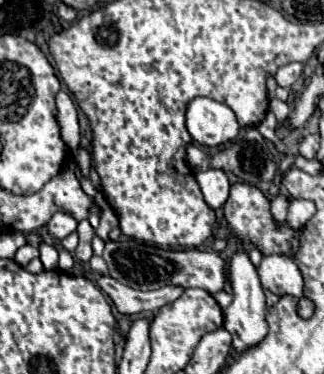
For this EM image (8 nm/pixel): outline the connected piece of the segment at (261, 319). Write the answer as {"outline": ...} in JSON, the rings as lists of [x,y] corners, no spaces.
{"outline":[[[239,251],[233,255],[231,265],[229,265],[229,281],[231,281],[231,291],[233,291],[233,301],[231,305],[223,311],[225,317],[225,329],[233,335],[233,349],[237,353],[247,351],[251,345],[257,345],[259,341],[263,341],[263,337],[267,335],[267,307],[265,307],[265,295],[263,295],[263,287],[257,275],[257,269],[251,265],[247,253]]]}

